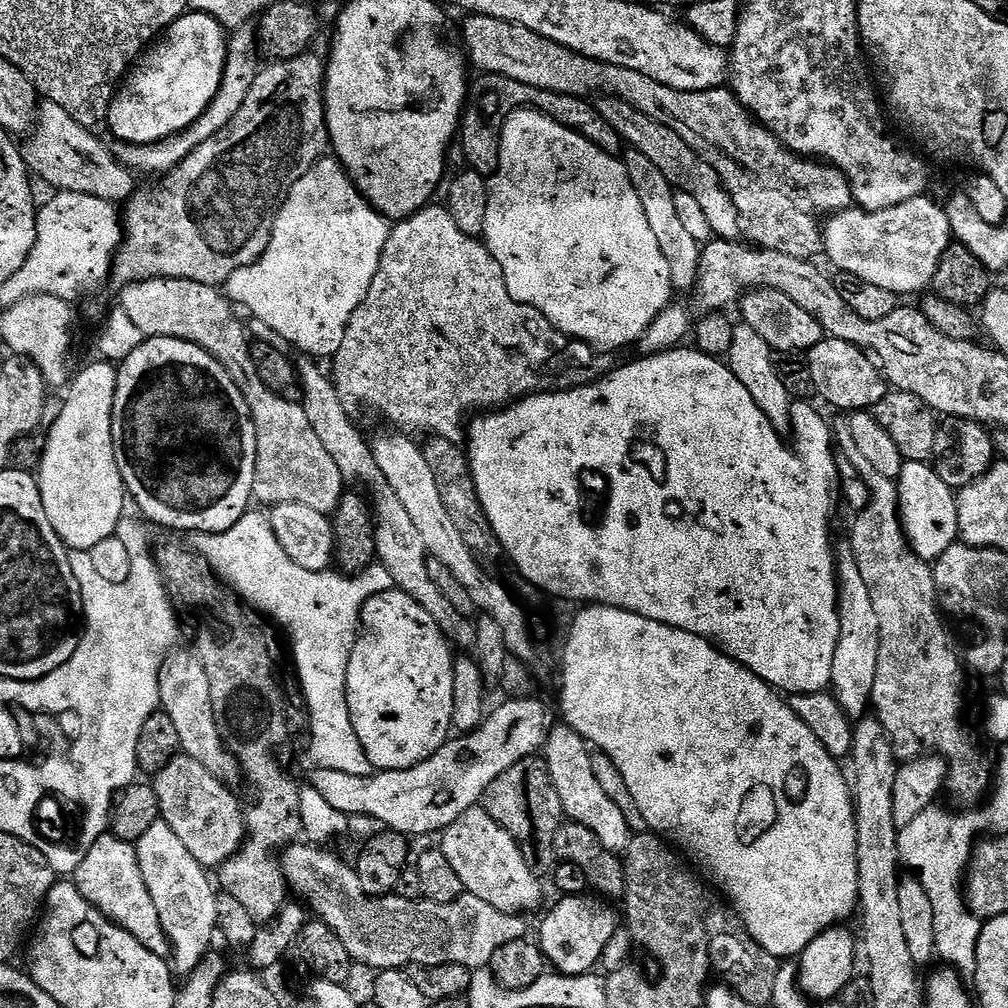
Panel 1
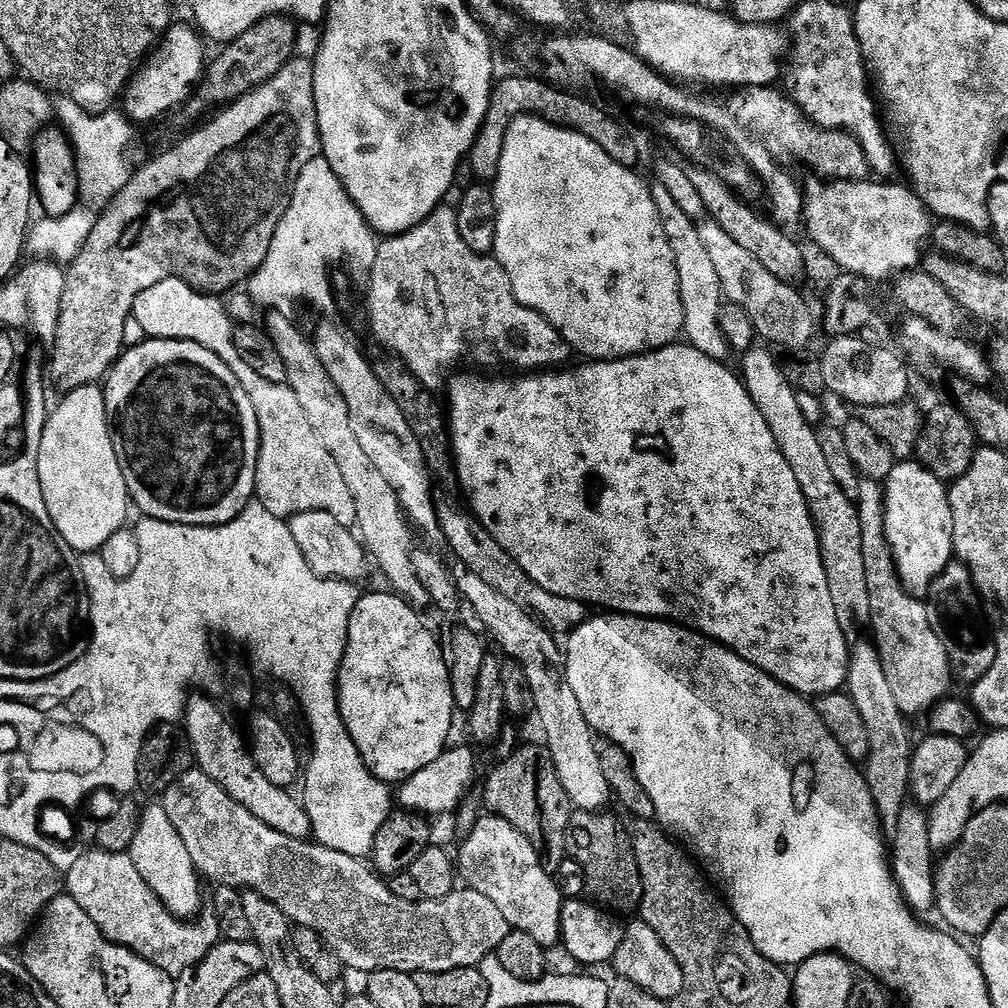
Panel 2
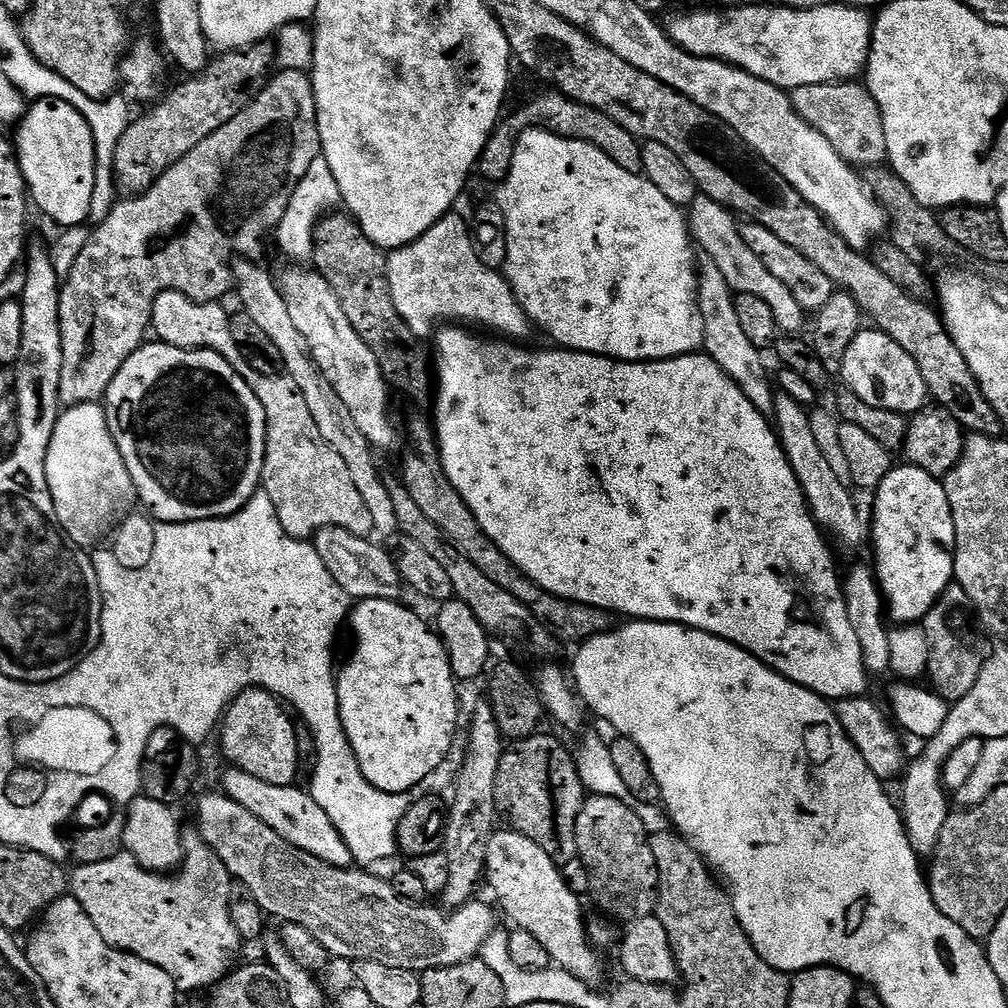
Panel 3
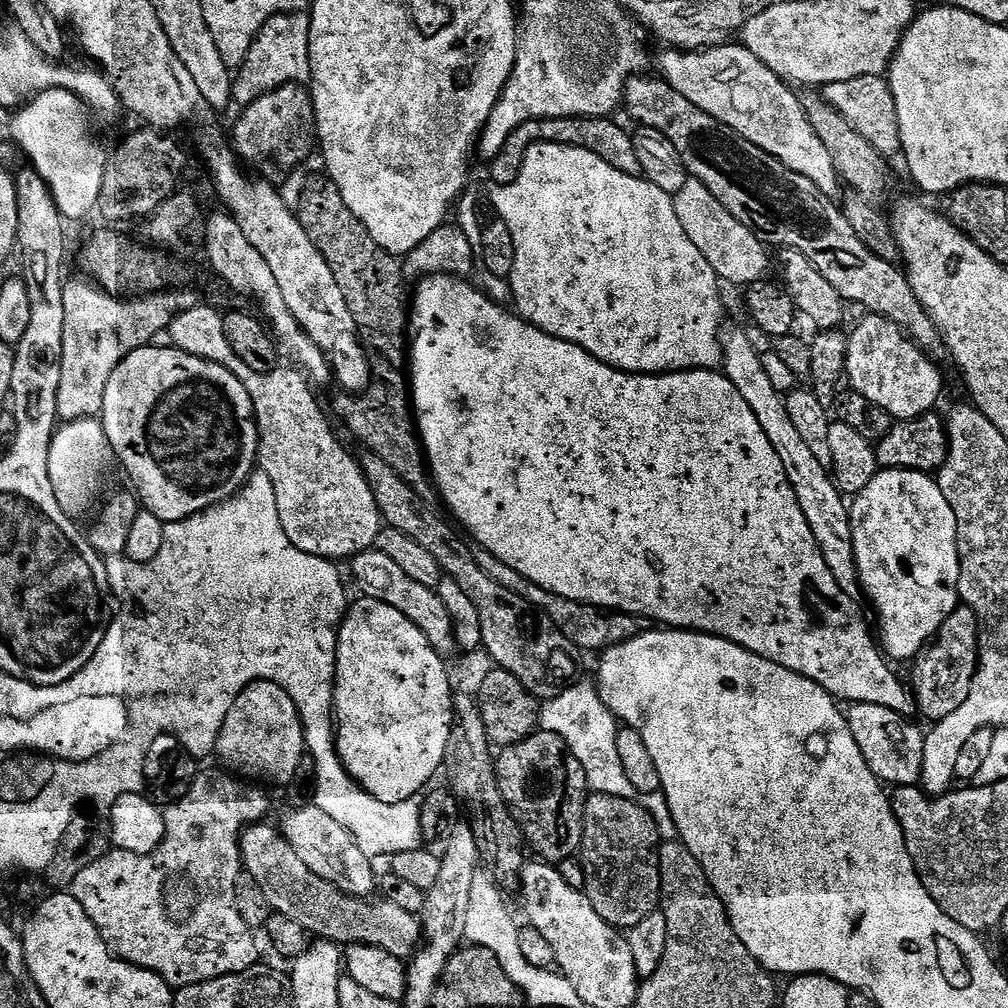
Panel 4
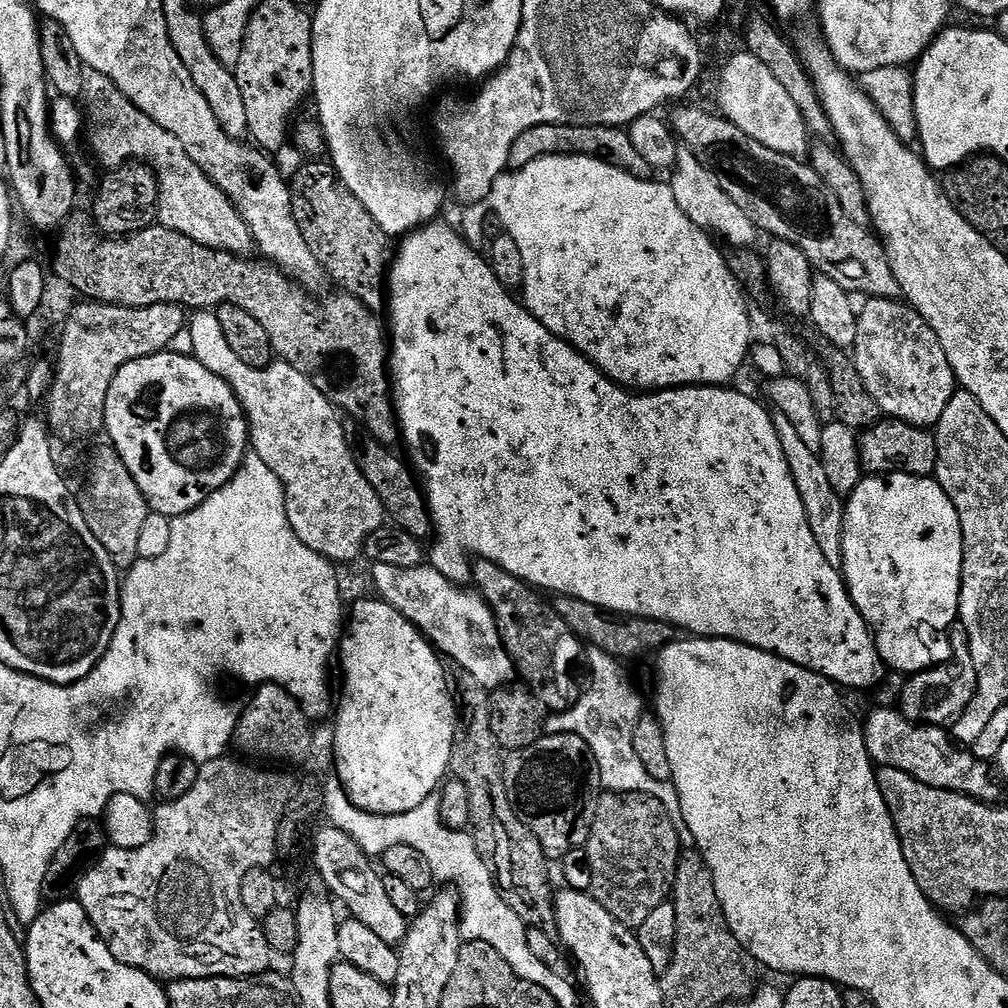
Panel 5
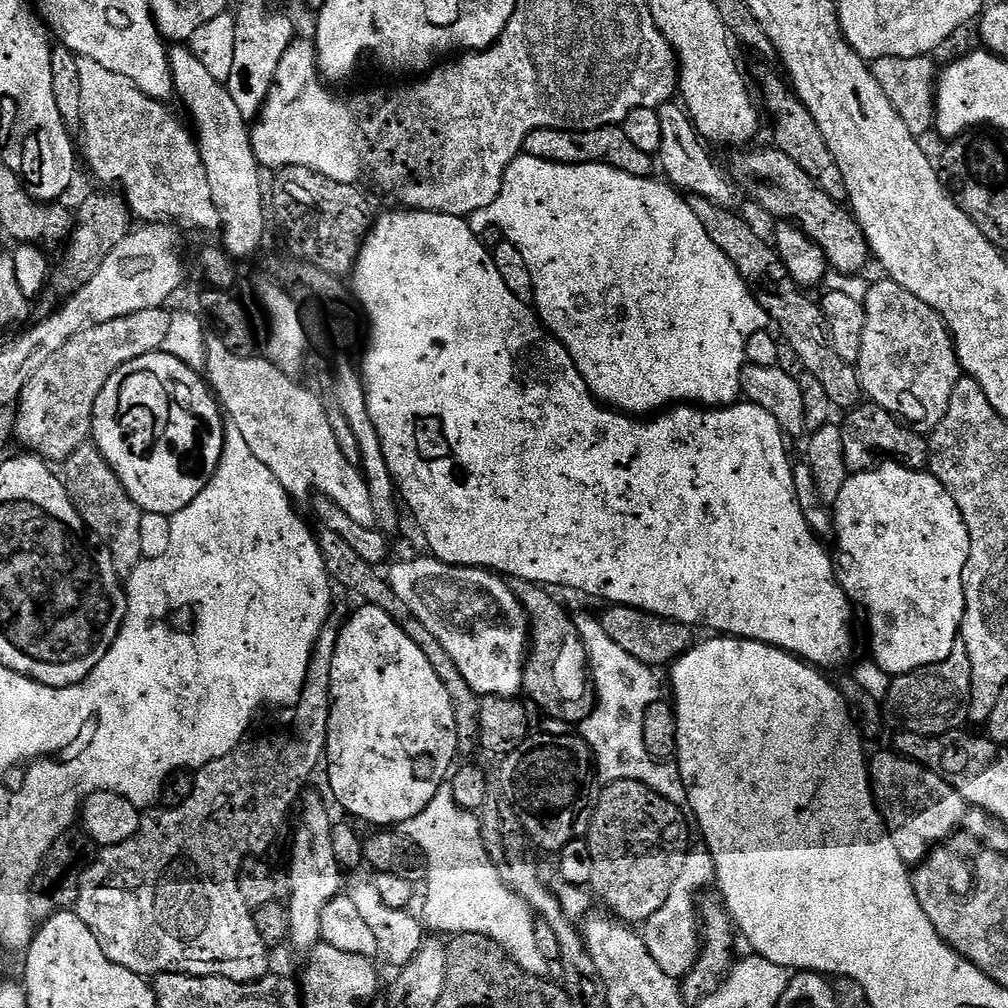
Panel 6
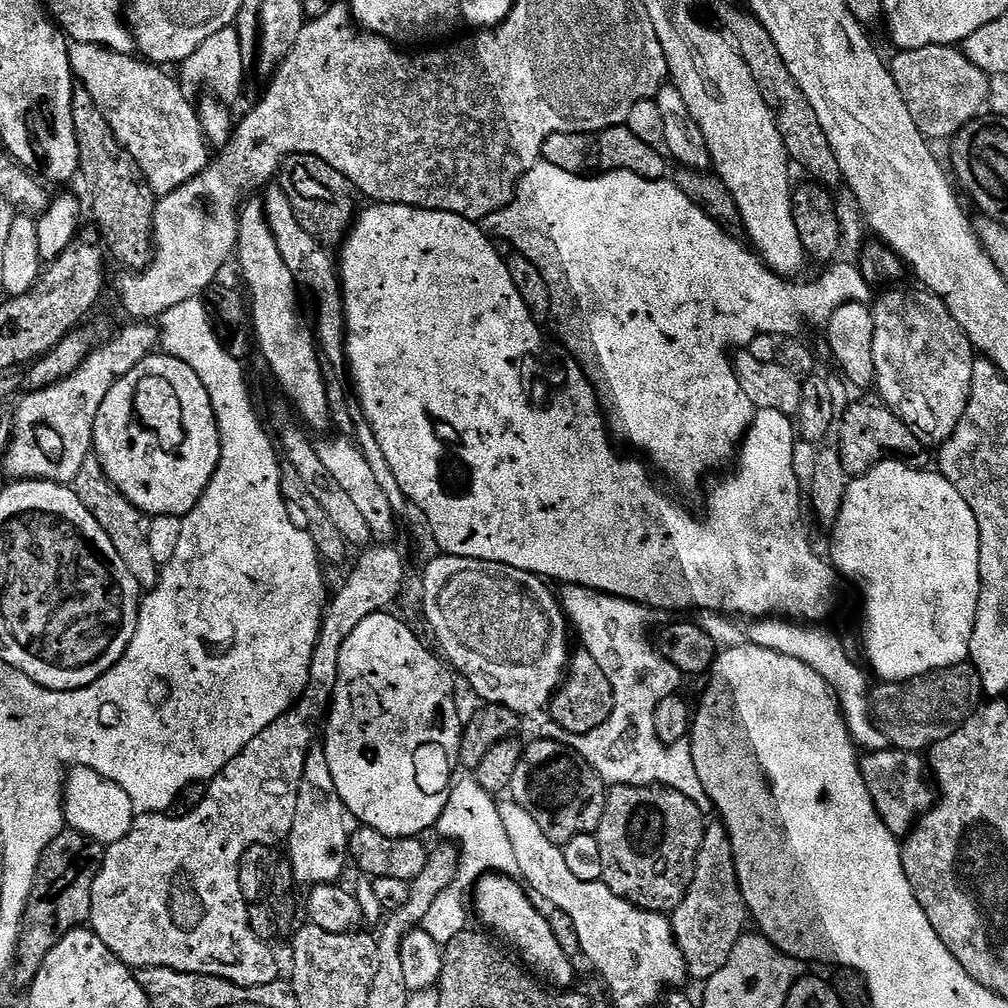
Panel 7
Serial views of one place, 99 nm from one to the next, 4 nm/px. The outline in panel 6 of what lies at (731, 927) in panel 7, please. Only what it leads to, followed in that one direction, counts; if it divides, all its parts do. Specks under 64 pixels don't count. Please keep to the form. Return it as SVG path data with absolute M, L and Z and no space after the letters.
M707 850L689 851L686 866L682 870L682 874L678 874L678 882L674 882L674 890L670 890L670 898L666 898L666 906L662 906L662 910L658 910L658 914L654 914L649 920L644 921L642 935L646 946L650 950L654 962L658 962L658 966L662 966L662 970L666 970L666 974L683 978L700 959L702 924L698 919L698 897L708 890L703 890L703 888L711 885L713 887L716 883L716 866L711 852Z

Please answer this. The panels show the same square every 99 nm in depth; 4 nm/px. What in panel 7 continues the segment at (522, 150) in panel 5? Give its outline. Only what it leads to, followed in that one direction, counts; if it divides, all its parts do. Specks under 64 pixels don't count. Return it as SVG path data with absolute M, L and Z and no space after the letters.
M626 126L597 132L550 134L540 154L543 163L558 166L558 170L572 172L575 176L594 176L605 172L633 172L647 180L663 180L669 175L669 161L665 153L657 145L641 142L635 134L630 134Z

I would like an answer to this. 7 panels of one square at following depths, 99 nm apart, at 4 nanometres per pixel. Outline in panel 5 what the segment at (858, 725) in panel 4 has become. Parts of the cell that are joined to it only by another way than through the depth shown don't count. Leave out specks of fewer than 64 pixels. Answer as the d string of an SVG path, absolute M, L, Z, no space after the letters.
M895 707L880 708L877 712L870 713L862 727L866 750L873 765L906 770L910 778L918 778L918 782L926 782L926 786L934 786L938 790L950 790L985 802L997 799L996 784L992 781L993 769L989 761L978 759L970 750L956 752L957 745L944 728L935 728L932 724L915 724Z

